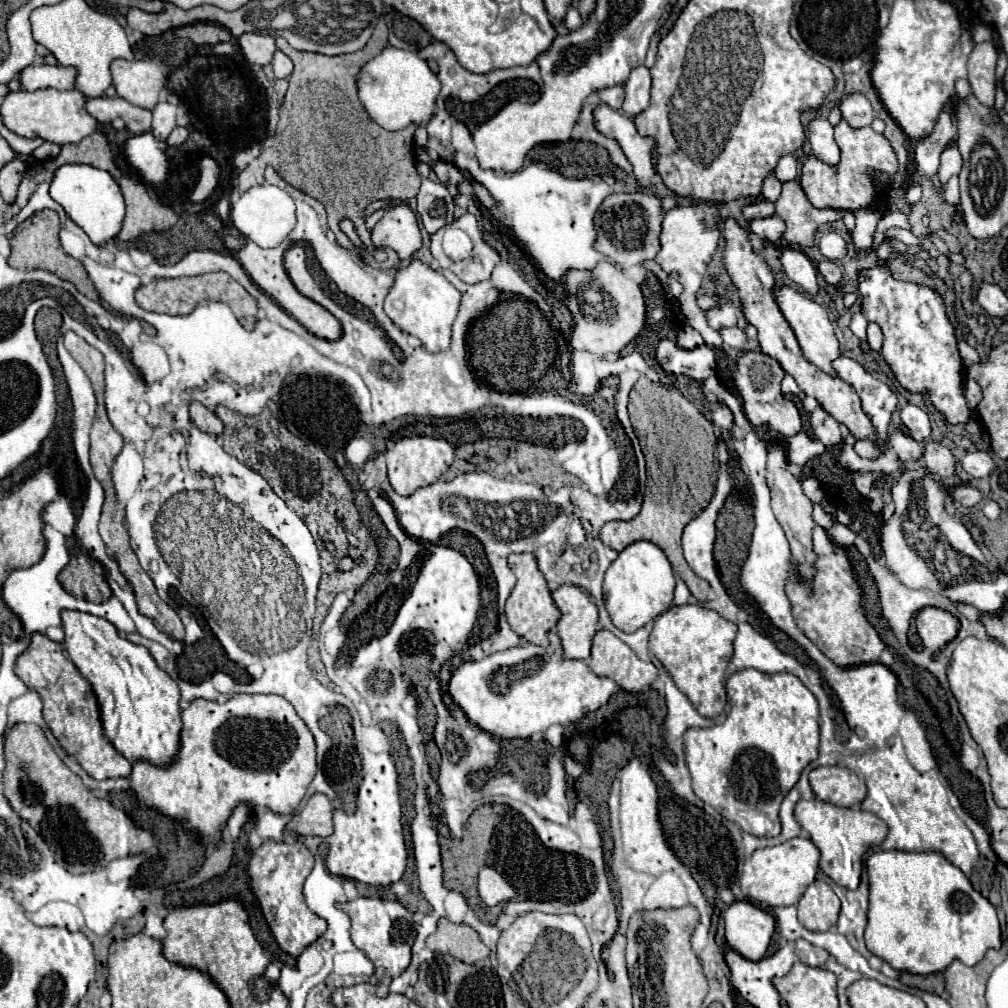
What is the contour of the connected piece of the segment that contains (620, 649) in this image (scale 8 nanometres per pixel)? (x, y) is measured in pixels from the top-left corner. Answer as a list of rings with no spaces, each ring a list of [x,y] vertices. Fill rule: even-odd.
[[[609,630],[595,634],[589,668],[597,676],[615,680],[629,692],[641,692],[657,678],[657,668],[651,662],[639,660],[635,652]]]

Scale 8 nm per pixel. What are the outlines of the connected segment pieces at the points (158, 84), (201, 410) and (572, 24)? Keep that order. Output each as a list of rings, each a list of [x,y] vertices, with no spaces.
[[[115,60],[111,64],[111,74],[119,98],[125,98],[127,102],[147,110],[157,104],[165,78],[151,60]]]
[[[191,402],[189,404],[189,416],[191,416],[191,422],[207,434],[217,436],[217,434],[223,432],[223,422],[211,410],[207,410],[201,402]]]
[[[571,6],[569,10],[567,10],[567,16],[565,16],[565,22],[563,22],[569,30],[575,30],[575,28],[579,28],[581,24],[583,24],[583,18],[579,16],[579,12],[577,12],[577,8],[575,6]]]

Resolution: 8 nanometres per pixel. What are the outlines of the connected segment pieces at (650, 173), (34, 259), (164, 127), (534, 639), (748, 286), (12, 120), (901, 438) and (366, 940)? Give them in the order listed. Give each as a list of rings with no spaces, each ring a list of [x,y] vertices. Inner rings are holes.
[[[605,104],[595,110],[595,120],[597,120],[597,128],[605,136],[611,136],[621,144],[623,152],[627,154],[629,162],[633,164],[637,182],[647,188],[655,176],[655,158],[651,156],[653,140],[639,136],[633,120],[629,116],[621,114],[617,110],[611,110]]]
[[[41,210],[37,214],[33,214],[31,218],[27,218],[23,224],[19,224],[13,230],[9,242],[11,242],[9,264],[13,268],[19,268],[19,270],[35,270],[35,268],[47,270],[47,272],[59,276],[61,280],[71,282],[87,298],[99,300],[99,296],[97,296],[97,292],[93,288],[93,282],[91,282],[87,270],[83,268],[83,264],[79,260],[71,258],[69,254],[65,254],[61,244],[59,244],[59,216],[57,216],[55,210]]]
[[[159,102],[153,108],[153,126],[151,126],[153,136],[157,136],[157,140],[165,142],[167,136],[171,134],[171,130],[175,128],[175,118],[177,118],[177,106]]]
[[[511,554],[509,556],[509,566],[517,576],[517,584],[509,594],[509,600],[505,604],[505,616],[507,622],[511,626],[511,630],[515,634],[519,634],[523,640],[537,644],[537,646],[545,646],[549,644],[547,640],[547,632],[557,624],[561,612],[555,606],[553,598],[551,598],[551,590],[547,588],[547,580],[539,570],[537,558],[533,554]]]
[[[727,220],[721,226],[721,232],[727,240],[727,246],[725,246],[725,252],[723,252],[727,274],[731,276],[733,284],[735,284],[735,292],[739,296],[741,310],[743,310],[747,322],[753,324],[759,332],[761,352],[775,358],[781,364],[781,368],[795,378],[795,382],[799,384],[799,388],[807,396],[813,396],[825,412],[829,412],[837,422],[841,422],[849,428],[849,432],[855,436],[855,440],[875,440],[877,432],[873,432],[873,422],[861,410],[861,400],[855,394],[855,390],[849,384],[845,384],[843,380],[839,380],[835,376],[829,376],[829,374],[821,372],[819,368],[813,368],[813,364],[809,364],[809,360],[805,360],[799,344],[795,342],[795,334],[793,334],[791,326],[787,324],[787,320],[779,312],[779,308],[777,308],[777,304],[771,296],[773,284],[775,284],[773,274],[771,274],[769,266],[753,252],[751,242],[747,238],[747,230],[743,230],[735,220]]]
[[[19,90],[19,92],[9,92],[5,96],[5,102],[1,104],[1,116],[3,124],[7,130],[25,136],[25,138],[35,138],[41,136],[49,142],[55,144],[69,144],[69,142],[81,142],[85,136],[93,134],[97,130],[97,120],[85,112],[85,96],[79,90]]]
[[[899,430],[889,436],[889,444],[891,444],[891,448],[897,452],[897,456],[899,456],[901,460],[905,460],[905,462],[919,462],[919,460],[923,458],[923,456],[921,456],[923,444],[915,442],[911,436],[905,436],[905,434],[899,432]]]
[[[357,898],[339,904],[339,908],[349,914],[353,944],[359,950],[363,950],[367,958],[373,962],[375,966],[373,978],[377,982],[377,994],[385,998],[389,994],[391,980],[403,974],[411,962],[411,946],[417,938],[413,914],[397,900],[381,900],[381,898]]]

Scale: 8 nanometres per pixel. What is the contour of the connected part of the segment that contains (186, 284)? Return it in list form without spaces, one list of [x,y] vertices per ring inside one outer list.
[[[211,272],[211,274],[199,274],[199,276],[185,276],[185,278],[169,278],[169,280],[157,280],[141,286],[135,292],[135,302],[143,310],[151,312],[165,312],[165,314],[189,314],[197,302],[201,300],[217,300],[229,304],[237,320],[241,322],[243,328],[251,330],[255,326],[255,312],[257,312],[257,302],[255,298],[229,274],[225,272]]]

